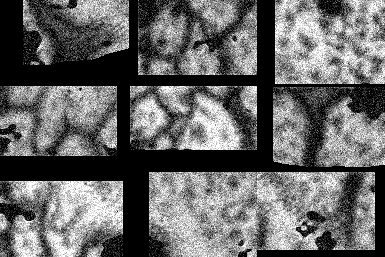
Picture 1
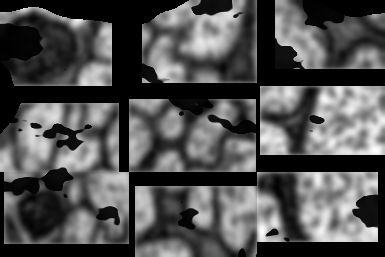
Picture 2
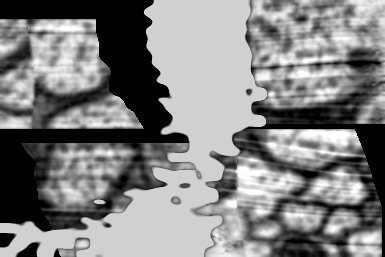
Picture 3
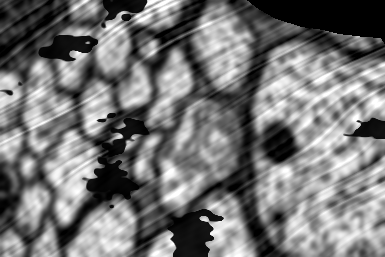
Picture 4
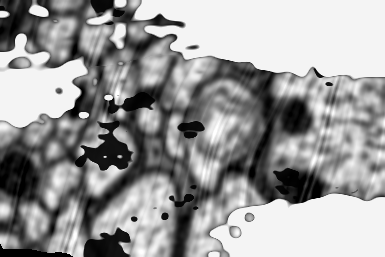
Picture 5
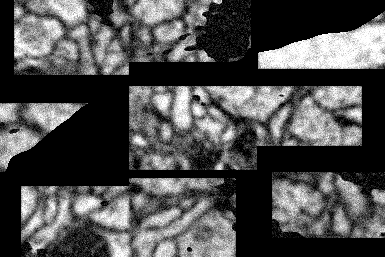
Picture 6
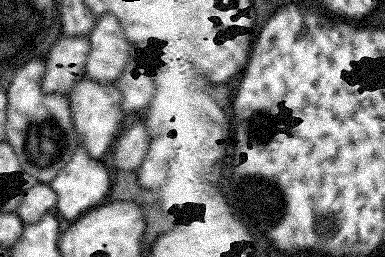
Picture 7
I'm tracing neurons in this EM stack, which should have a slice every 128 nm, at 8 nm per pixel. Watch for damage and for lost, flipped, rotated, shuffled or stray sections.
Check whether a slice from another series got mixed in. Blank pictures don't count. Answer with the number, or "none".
6

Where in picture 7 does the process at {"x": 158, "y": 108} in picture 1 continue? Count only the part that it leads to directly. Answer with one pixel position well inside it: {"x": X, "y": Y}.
{"x": 7, "y": 166}

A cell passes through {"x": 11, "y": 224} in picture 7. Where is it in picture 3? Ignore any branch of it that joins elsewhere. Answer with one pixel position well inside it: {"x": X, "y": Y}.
{"x": 341, "y": 220}

